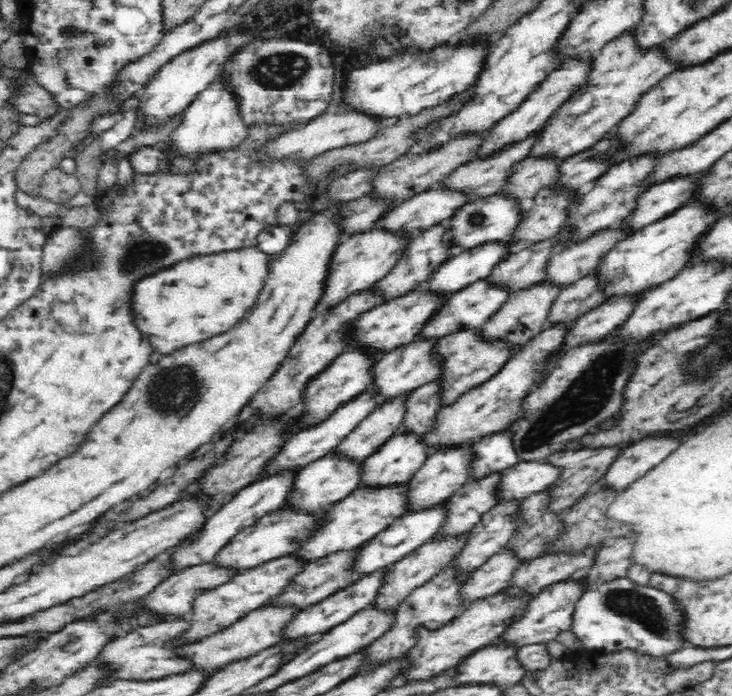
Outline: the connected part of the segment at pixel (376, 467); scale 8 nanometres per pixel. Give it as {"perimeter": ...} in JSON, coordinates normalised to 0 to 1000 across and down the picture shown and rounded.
{"perimeter":[[[544,621],[525,634],[510,651],[490,667],[489,700],[541,701],[552,695],[587,654],[587,647],[575,636],[572,625]]]}

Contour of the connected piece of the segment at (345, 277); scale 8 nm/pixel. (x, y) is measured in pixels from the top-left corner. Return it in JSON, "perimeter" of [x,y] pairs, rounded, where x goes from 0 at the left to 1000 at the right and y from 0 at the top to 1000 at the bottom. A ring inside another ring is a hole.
{"perimeter":[[[511,328],[505,333],[484,336],[464,345],[447,376],[447,395],[443,398],[430,443],[448,447],[464,437],[467,431],[473,431],[474,425],[504,415],[515,402],[527,397],[527,392],[538,382],[546,368],[548,356],[559,342],[560,339],[533,336]]]}

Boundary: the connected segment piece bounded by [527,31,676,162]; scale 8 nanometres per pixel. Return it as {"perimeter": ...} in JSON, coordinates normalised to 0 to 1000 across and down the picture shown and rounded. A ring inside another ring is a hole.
{"perimeter":[[[862,45],[852,46],[822,68],[817,82],[806,88],[801,121],[792,122],[780,138],[758,155],[757,164],[730,191],[730,201],[720,224],[725,228],[755,228],[761,233],[806,214],[820,200],[839,187],[851,168],[858,167],[869,145],[923,99],[906,80],[904,65],[887,73],[873,73]]]}

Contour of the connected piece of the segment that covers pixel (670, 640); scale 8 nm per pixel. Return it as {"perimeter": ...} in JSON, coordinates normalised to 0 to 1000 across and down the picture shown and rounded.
{"perimeter":[[[854,828],[801,845],[796,852],[787,865],[777,905],[801,934],[836,937],[861,931],[907,945],[936,928],[928,914],[930,872],[915,855],[866,839]]]}

